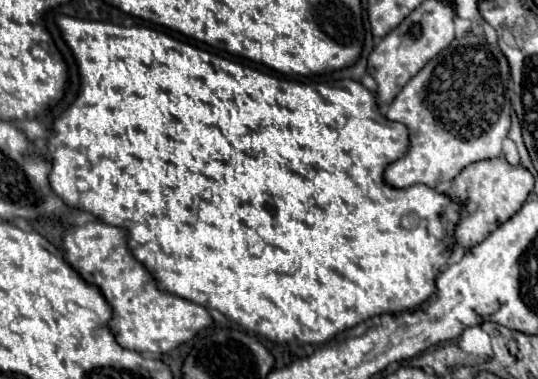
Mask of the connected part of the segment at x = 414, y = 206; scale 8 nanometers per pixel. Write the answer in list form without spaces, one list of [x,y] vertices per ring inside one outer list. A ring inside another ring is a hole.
[[[58,16],[56,18],[56,26],[60,28],[62,40],[68,44],[68,48],[74,54],[74,60],[78,64],[78,74],[80,74],[80,92],[74,98],[74,102],[52,122],[52,136],[48,138],[48,160],[52,162],[52,172],[50,172],[50,188],[52,192],[72,210],[80,210],[80,212],[88,212],[92,216],[96,216],[100,222],[122,228],[128,236],[128,250],[130,254],[146,266],[146,270],[152,274],[152,278],[156,280],[158,288],[164,292],[170,292],[174,296],[180,296],[184,300],[190,300],[194,304],[200,304],[204,308],[214,308],[218,312],[222,312],[224,316],[232,318],[234,322],[238,322],[242,328],[252,330],[264,338],[270,338],[274,342],[290,342],[296,340],[298,344],[322,344],[332,340],[336,334],[376,316],[376,314],[384,314],[384,312],[404,312],[404,310],[414,310],[416,306],[420,306],[430,294],[434,294],[436,286],[434,286],[434,278],[438,274],[438,268],[442,264],[448,262],[450,254],[454,252],[452,246],[452,228],[458,222],[458,204],[454,204],[446,194],[438,194],[436,190],[428,188],[428,186],[410,186],[404,190],[396,190],[384,184],[382,180],[382,172],[384,168],[398,160],[406,148],[408,148],[408,128],[404,124],[398,122],[390,122],[384,116],[378,114],[378,106],[376,106],[376,98],[370,90],[366,90],[360,82],[356,80],[334,80],[334,82],[322,82],[322,84],[304,84],[298,80],[288,80],[288,78],[278,78],[278,76],[270,76],[264,72],[258,72],[250,66],[242,66],[236,62],[230,62],[218,54],[194,48],[190,44],[178,42],[170,36],[166,36],[164,32],[156,32],[152,28],[144,28],[144,26],[116,26],[116,24],[108,24],[108,22],[94,22],[94,20],[78,20],[78,18],[70,18],[70,16]]]

